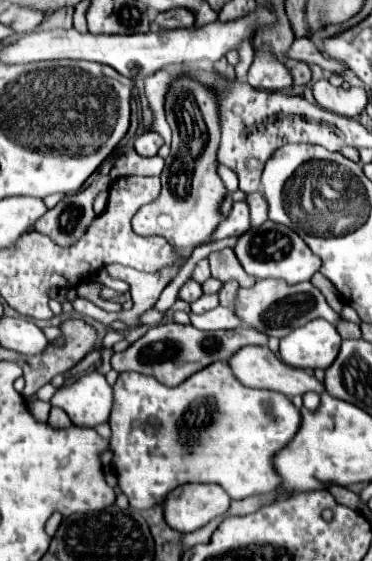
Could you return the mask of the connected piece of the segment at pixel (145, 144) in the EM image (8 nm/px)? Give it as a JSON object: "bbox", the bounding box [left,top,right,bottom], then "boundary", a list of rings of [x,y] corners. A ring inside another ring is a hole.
{"bbox":[135,131,163,157],"boundary":[[[149,131],[149,133],[135,139],[135,151],[143,157],[157,155],[161,145],[163,145],[163,139],[155,131]]]}

